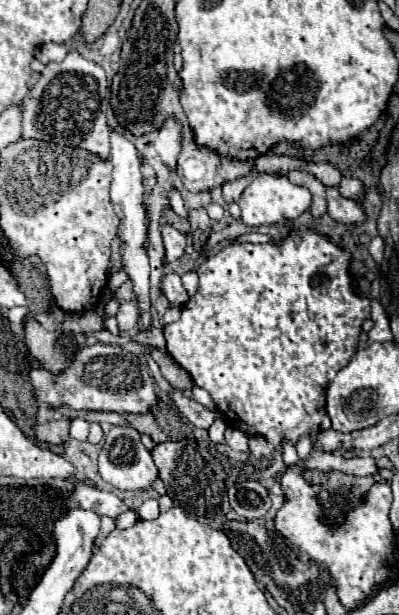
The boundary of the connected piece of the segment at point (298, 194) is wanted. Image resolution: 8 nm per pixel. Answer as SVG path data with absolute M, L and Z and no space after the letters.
M262 173L244 189L244 193L238 201L238 207L242 209L242 223L244 225L260 227L260 225L276 225L280 221L296 219L310 207L310 203L312 203L312 197L310 197L308 189L292 185L286 177Z

